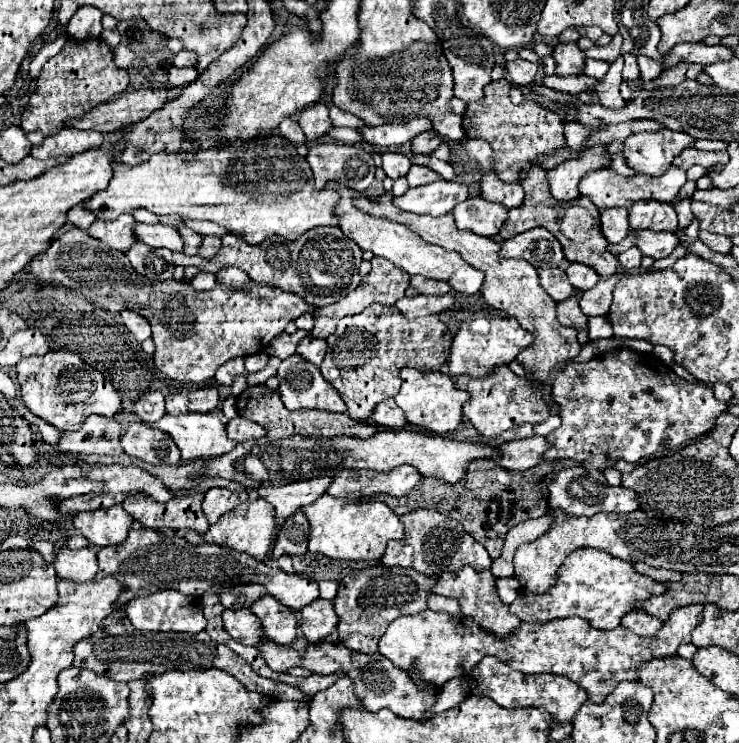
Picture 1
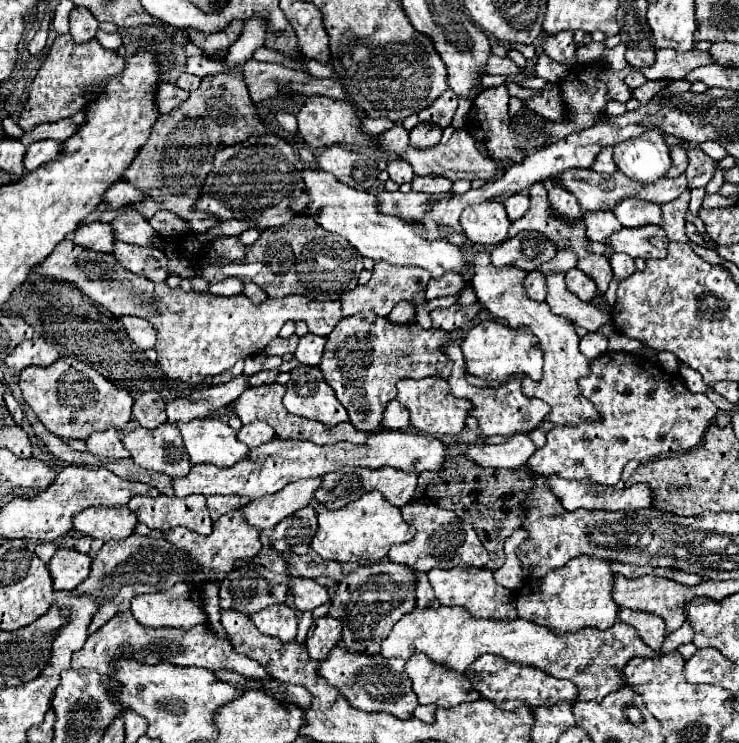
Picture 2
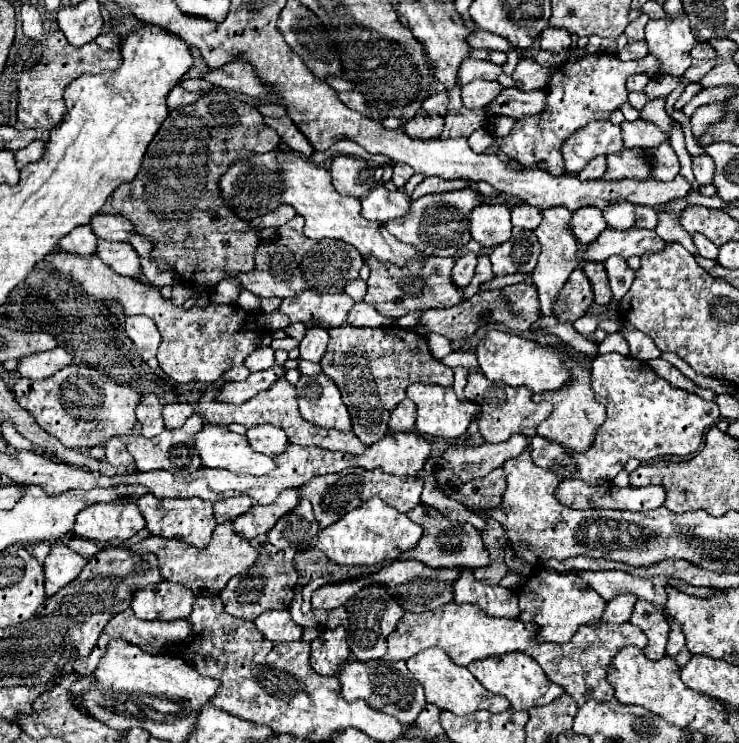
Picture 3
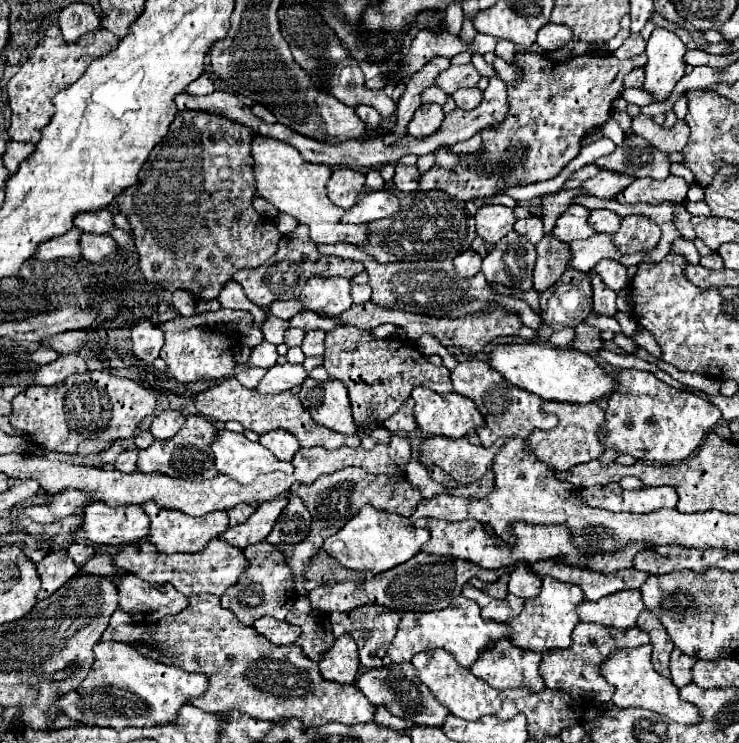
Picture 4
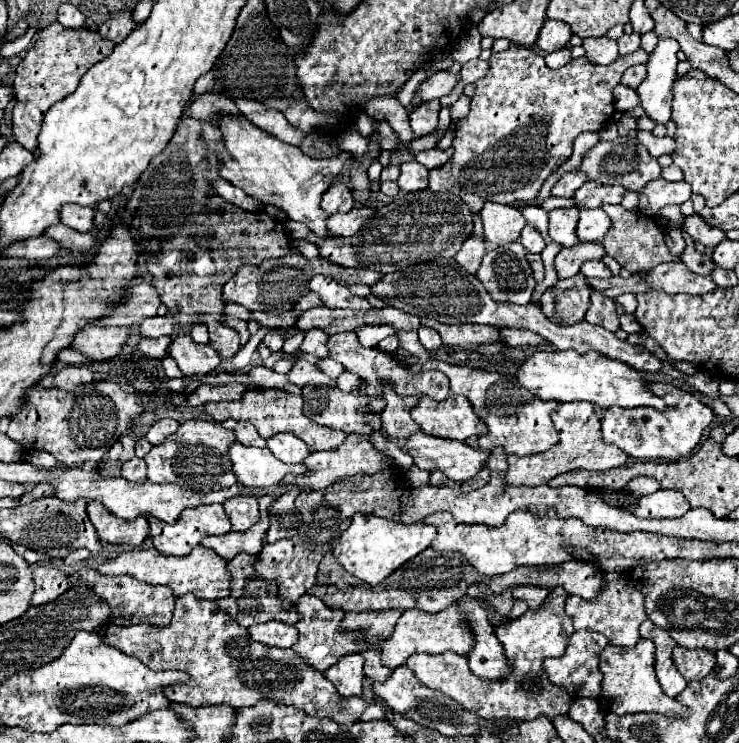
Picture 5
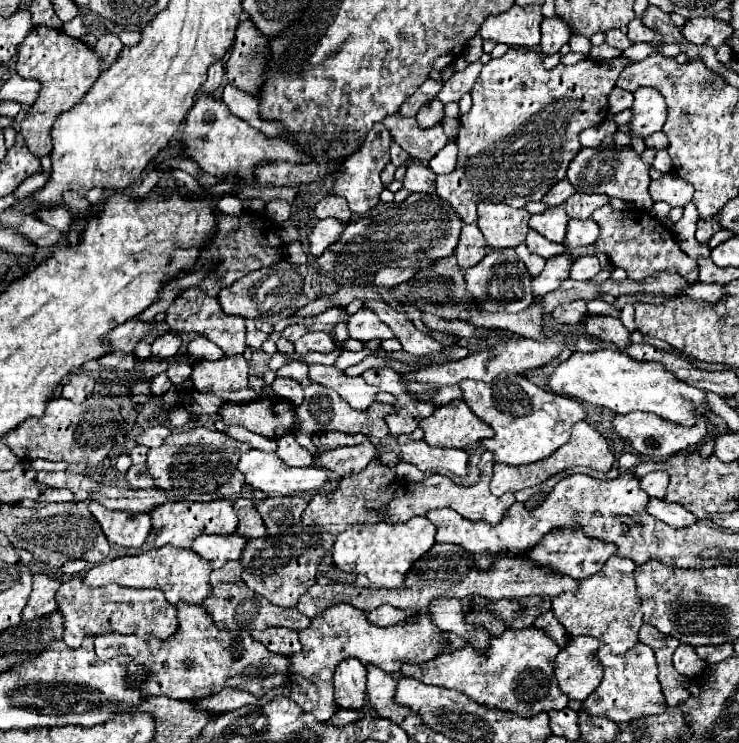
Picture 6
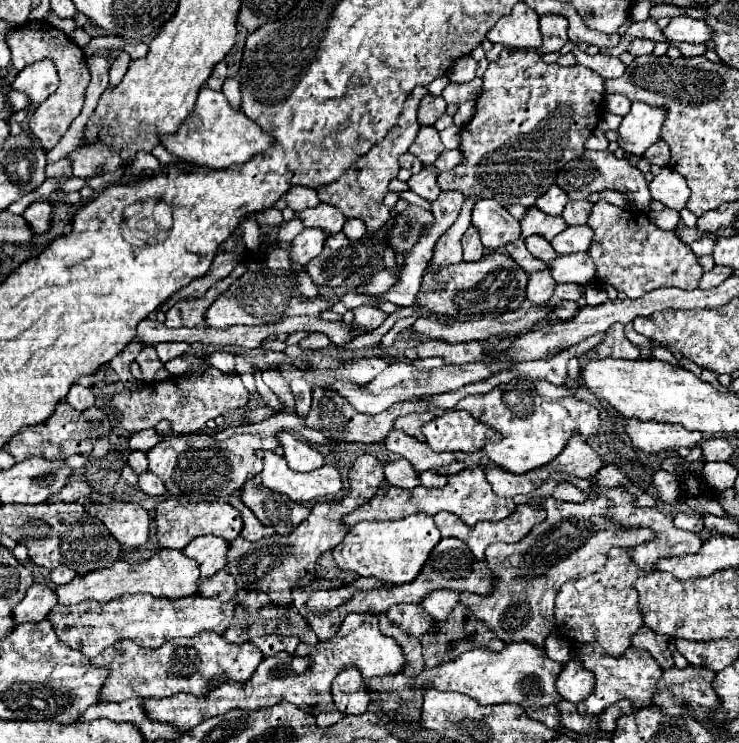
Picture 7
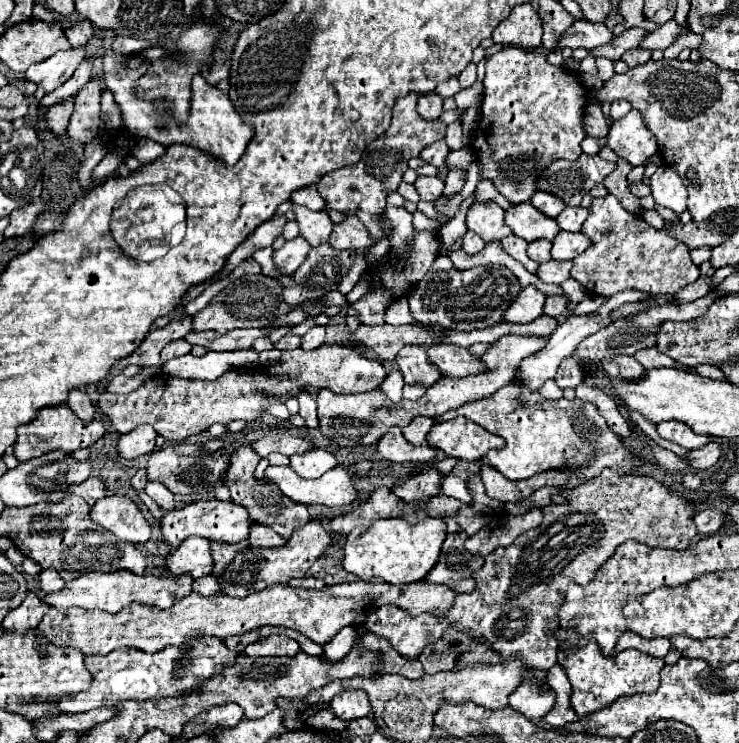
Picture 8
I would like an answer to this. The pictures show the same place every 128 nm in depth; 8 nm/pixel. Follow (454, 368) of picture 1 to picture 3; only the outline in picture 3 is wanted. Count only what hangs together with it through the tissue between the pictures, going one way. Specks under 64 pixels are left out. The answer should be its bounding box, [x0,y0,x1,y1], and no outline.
[476,330,570,392]

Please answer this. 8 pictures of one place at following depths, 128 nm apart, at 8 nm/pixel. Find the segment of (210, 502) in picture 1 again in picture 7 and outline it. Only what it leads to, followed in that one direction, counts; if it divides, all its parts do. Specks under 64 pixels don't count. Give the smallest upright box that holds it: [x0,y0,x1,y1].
[229,497,276,542]

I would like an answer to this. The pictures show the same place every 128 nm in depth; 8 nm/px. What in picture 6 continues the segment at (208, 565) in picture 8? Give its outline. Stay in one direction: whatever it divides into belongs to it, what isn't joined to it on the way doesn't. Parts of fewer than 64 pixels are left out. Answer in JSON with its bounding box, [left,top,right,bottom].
[192,534,246,568]

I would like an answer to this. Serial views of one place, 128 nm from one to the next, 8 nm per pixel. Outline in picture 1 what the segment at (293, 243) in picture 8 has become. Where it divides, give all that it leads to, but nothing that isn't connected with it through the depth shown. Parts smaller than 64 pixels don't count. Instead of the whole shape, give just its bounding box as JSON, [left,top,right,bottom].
[394,180,468,216]

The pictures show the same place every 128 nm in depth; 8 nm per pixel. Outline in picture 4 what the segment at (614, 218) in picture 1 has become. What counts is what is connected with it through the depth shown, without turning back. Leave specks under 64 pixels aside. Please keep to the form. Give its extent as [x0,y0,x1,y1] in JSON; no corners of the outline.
[552,206,596,244]

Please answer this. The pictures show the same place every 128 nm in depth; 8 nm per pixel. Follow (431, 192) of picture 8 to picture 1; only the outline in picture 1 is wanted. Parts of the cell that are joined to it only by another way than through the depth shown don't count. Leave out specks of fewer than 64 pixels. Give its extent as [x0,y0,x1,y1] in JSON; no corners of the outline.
[382,152,412,180]

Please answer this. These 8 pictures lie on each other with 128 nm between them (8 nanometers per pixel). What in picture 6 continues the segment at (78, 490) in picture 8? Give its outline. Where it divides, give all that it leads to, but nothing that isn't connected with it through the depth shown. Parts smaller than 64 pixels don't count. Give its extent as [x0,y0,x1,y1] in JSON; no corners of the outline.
[22,488,74,506]

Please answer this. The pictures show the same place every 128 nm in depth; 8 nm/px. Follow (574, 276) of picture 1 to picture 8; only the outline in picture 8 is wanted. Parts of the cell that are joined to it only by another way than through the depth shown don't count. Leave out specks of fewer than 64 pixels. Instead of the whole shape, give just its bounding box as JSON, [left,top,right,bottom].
[544,296,566,318]

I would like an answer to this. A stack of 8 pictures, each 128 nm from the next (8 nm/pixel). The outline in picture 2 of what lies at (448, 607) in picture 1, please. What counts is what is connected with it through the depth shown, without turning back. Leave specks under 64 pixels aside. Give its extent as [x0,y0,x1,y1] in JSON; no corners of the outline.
[416,574,440,608]

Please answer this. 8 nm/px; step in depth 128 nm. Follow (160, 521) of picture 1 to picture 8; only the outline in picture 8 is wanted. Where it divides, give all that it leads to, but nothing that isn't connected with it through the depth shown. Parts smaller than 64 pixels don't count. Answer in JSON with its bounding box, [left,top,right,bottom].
[162,500,252,546]

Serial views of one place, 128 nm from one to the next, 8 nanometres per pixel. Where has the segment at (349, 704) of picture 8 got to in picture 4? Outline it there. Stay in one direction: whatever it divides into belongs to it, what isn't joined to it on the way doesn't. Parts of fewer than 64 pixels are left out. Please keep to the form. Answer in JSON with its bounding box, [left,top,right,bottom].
[320,636,360,684]

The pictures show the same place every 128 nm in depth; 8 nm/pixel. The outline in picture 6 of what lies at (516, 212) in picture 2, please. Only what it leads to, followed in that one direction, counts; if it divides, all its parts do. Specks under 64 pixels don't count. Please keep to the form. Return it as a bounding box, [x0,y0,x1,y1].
[526,230,564,258]

